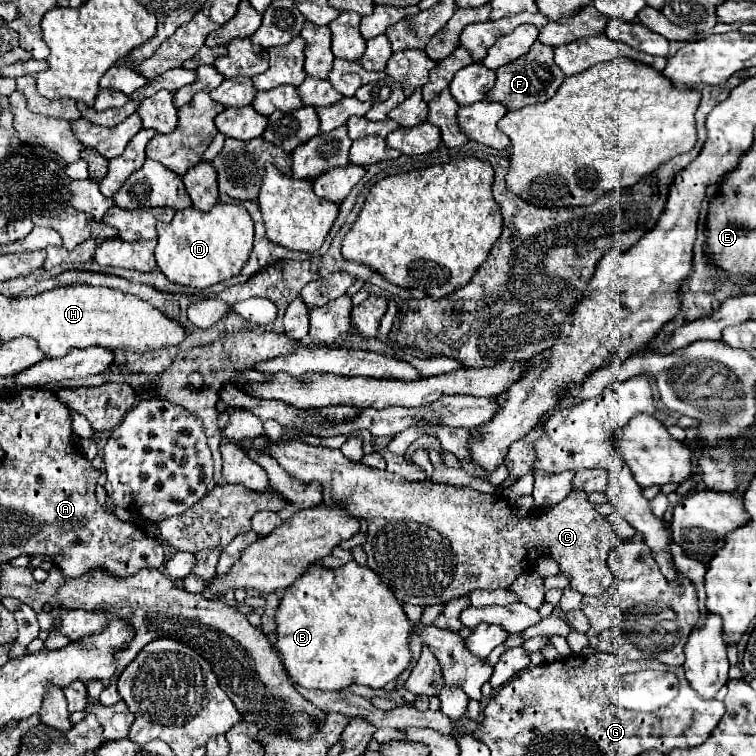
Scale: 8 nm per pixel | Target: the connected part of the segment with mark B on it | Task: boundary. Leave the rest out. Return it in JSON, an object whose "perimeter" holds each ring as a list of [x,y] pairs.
{"perimeter":[[[355,560],[339,566],[339,568],[325,568],[321,566],[319,562],[317,564],[311,564],[307,566],[305,574],[301,574],[289,588],[285,588],[283,596],[281,596],[281,602],[275,610],[275,650],[279,652],[279,658],[289,674],[289,678],[297,684],[297,686],[303,686],[303,688],[319,688],[319,690],[341,690],[349,684],[365,684],[365,686],[371,686],[371,688],[383,688],[387,682],[391,682],[393,678],[397,678],[411,662],[411,652],[409,652],[409,620],[407,620],[407,614],[403,612],[403,606],[397,602],[397,598],[391,594],[391,590],[387,590],[387,586],[383,586],[383,582],[379,580],[379,576],[369,570],[367,566],[359,566]]]}

